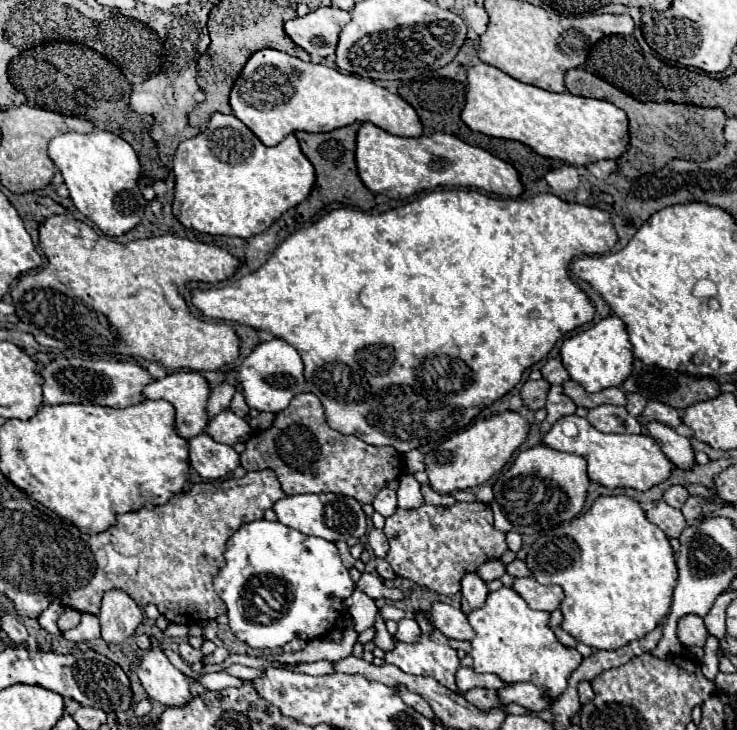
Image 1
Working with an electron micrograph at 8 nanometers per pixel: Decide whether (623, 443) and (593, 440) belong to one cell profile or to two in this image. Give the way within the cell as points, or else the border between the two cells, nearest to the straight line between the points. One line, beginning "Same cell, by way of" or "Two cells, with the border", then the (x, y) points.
Same cell, by way of (608, 440)

